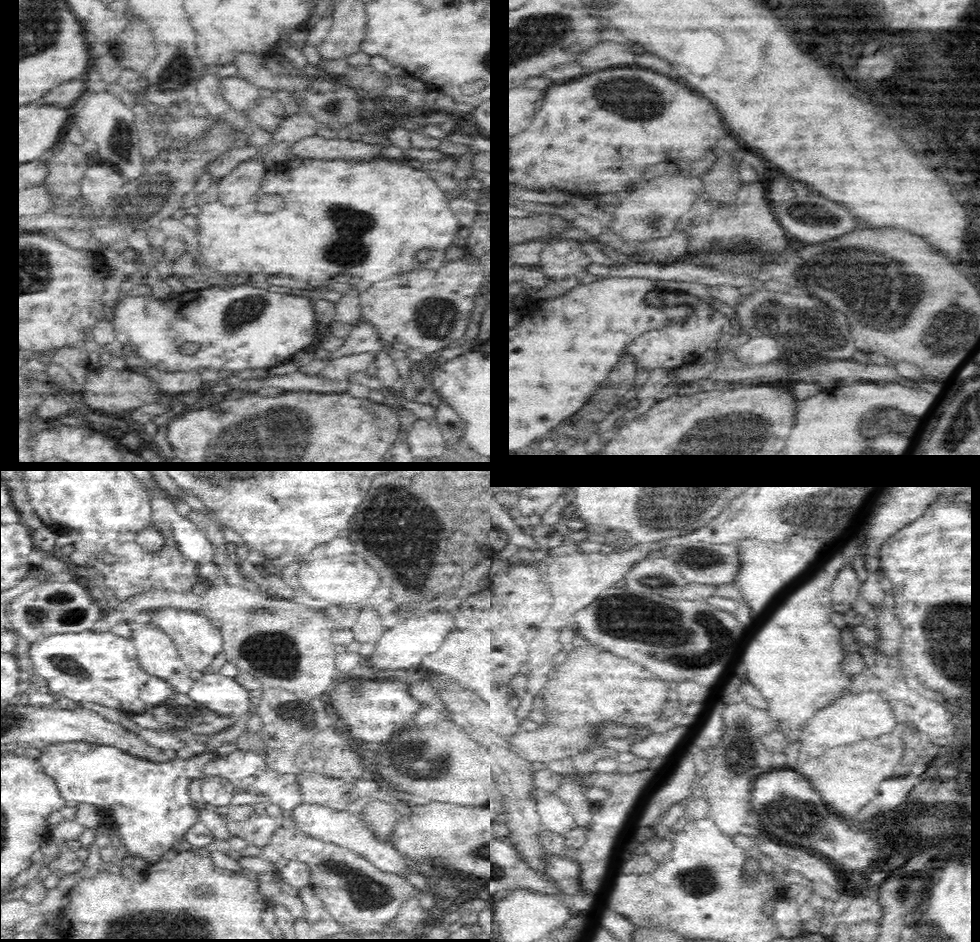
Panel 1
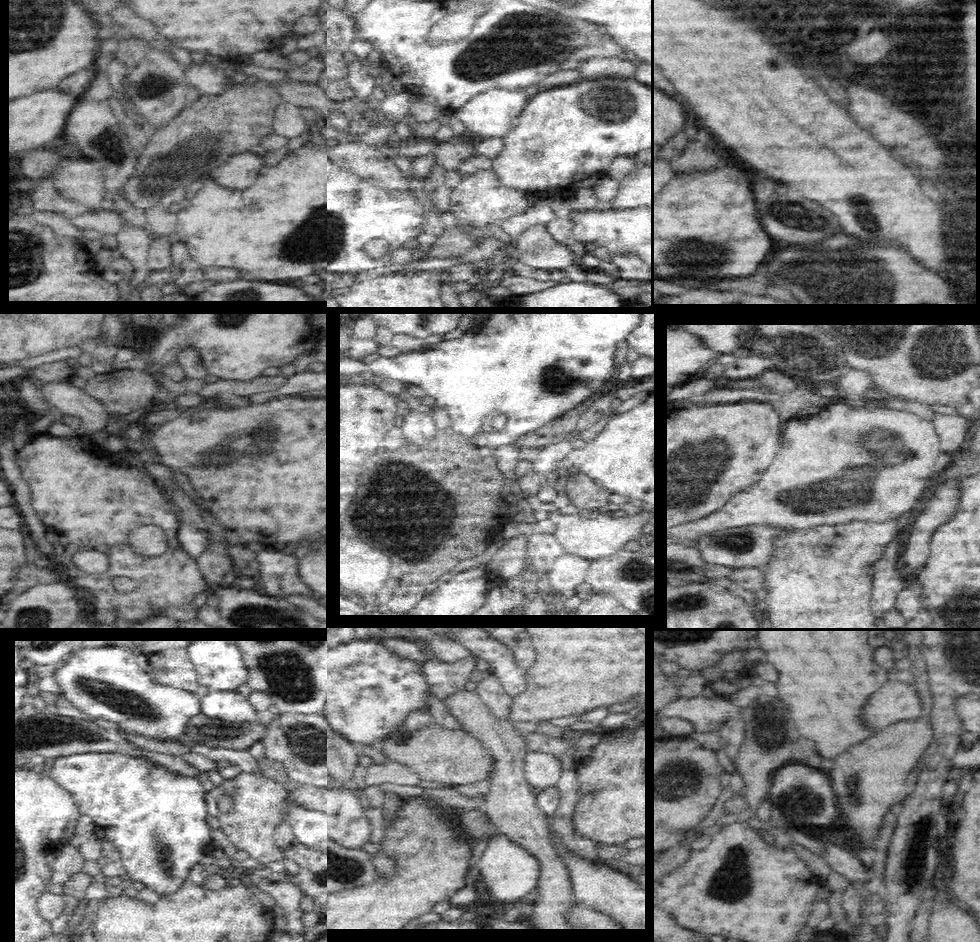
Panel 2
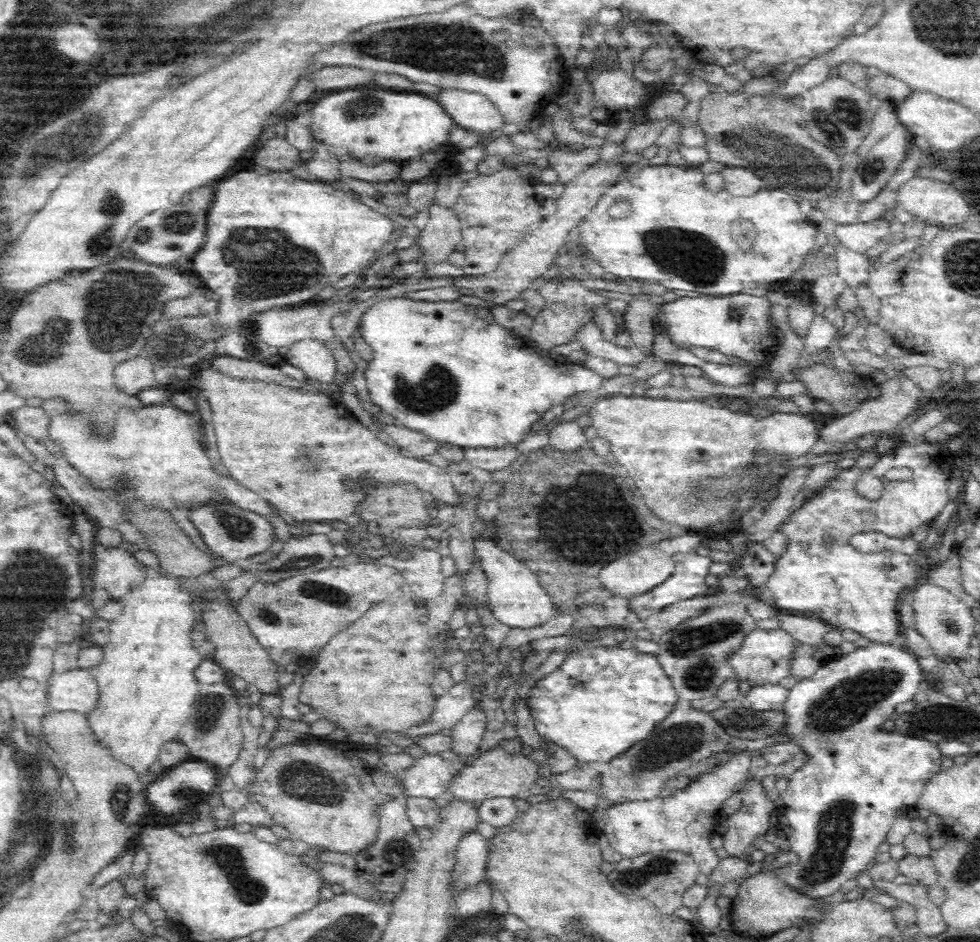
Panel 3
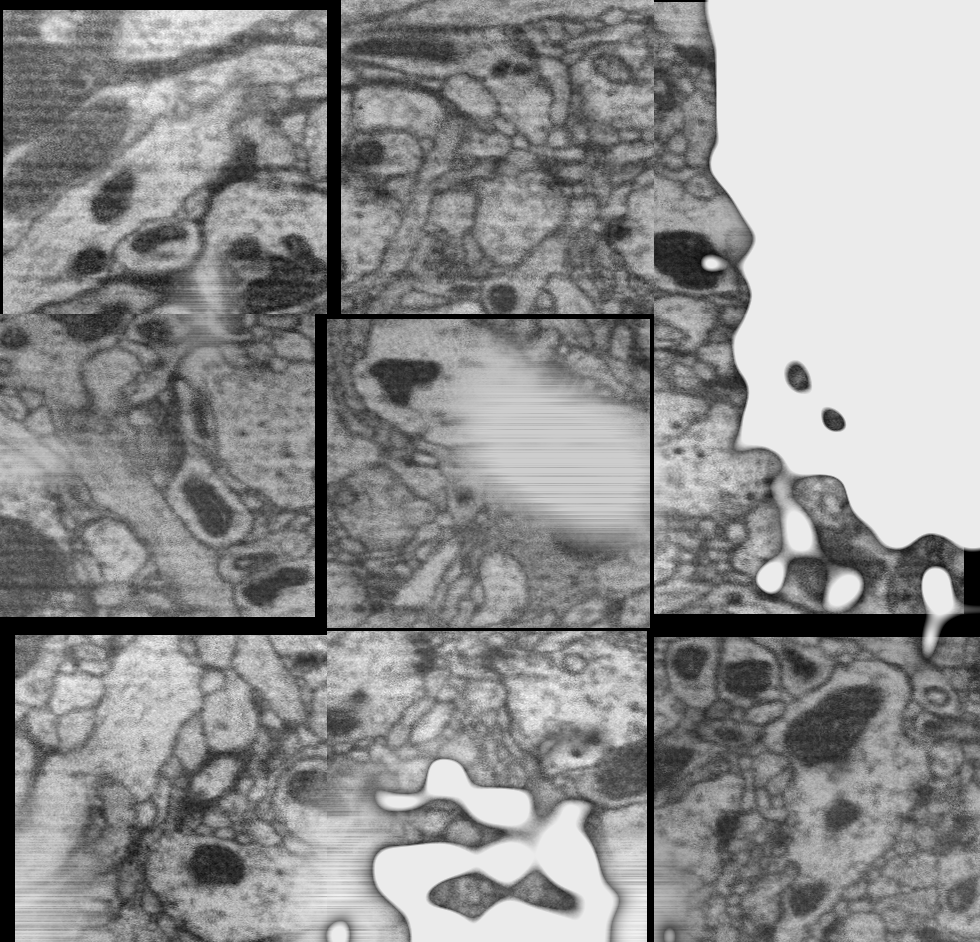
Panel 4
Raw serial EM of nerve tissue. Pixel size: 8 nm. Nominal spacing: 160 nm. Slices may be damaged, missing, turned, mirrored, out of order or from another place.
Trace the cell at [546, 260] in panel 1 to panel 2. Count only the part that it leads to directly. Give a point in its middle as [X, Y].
[536, 248]

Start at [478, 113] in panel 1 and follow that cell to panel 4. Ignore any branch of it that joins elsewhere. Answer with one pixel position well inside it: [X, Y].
[465, 95]

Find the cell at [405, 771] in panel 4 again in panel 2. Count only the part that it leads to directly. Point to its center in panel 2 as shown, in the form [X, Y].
[543, 771]

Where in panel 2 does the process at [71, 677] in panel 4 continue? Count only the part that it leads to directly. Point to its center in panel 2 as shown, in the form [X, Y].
[894, 703]

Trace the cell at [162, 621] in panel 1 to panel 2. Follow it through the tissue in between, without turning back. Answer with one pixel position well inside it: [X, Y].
[218, 665]

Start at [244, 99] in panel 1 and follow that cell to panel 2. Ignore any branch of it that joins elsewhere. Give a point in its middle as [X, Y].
[208, 80]

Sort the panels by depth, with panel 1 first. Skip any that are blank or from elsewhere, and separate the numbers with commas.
1, 2, 3, 4

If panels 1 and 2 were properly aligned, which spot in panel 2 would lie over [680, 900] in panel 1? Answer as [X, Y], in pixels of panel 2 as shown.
[705, 898]

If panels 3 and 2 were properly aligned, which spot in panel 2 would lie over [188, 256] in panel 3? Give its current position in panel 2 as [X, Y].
[786, 245]

